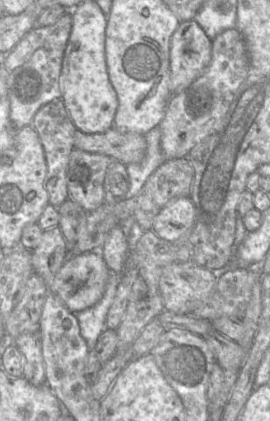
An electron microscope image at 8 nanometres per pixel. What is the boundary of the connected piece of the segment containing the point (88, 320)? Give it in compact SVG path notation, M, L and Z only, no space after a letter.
M111 272L103 297L91 307L72 312L78 320L81 335L86 341L89 351L94 349L99 335L105 329L109 329L106 325L106 317L116 295L119 277L116 272Z

